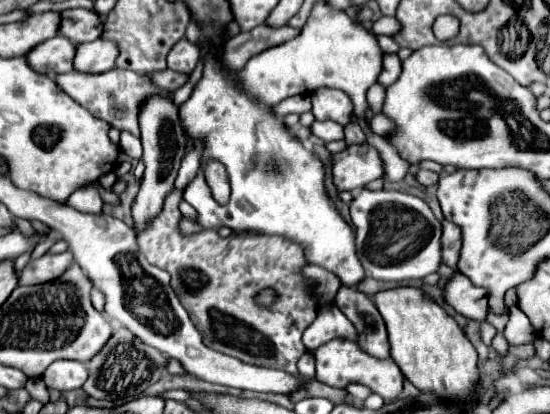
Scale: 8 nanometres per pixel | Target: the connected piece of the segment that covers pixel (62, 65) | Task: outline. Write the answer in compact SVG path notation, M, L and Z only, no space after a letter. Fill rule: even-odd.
M55 36L35 46L25 58L35 72L57 76L63 72L71 72L73 52L75 52L75 46L69 44L69 40L63 40L63 36Z

